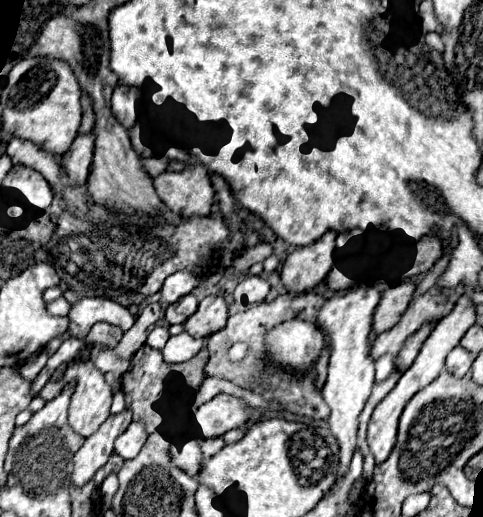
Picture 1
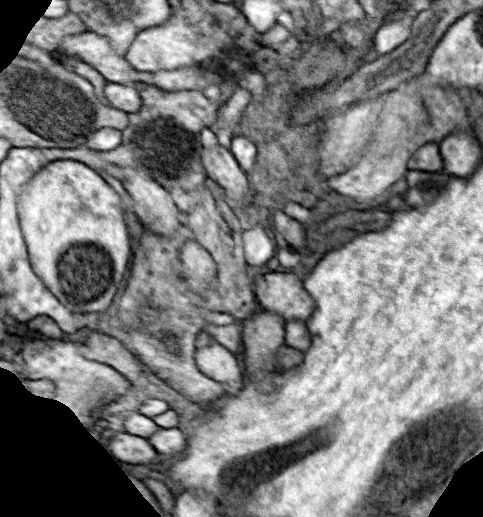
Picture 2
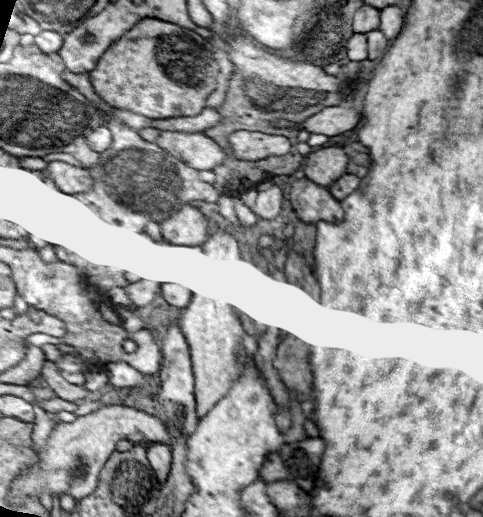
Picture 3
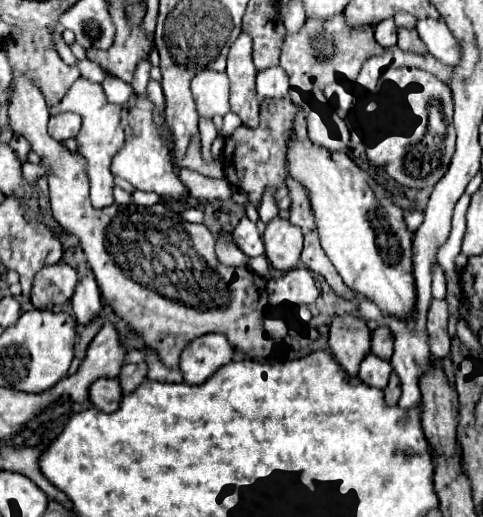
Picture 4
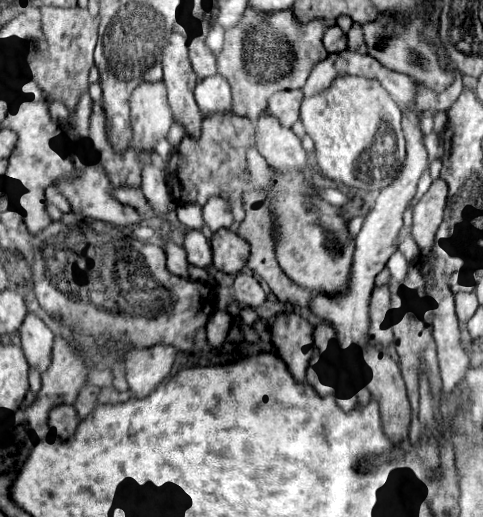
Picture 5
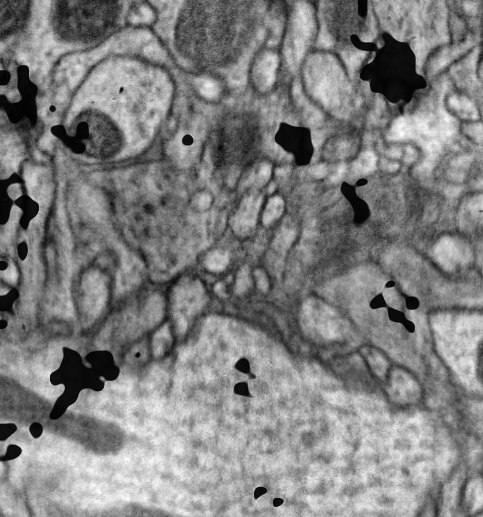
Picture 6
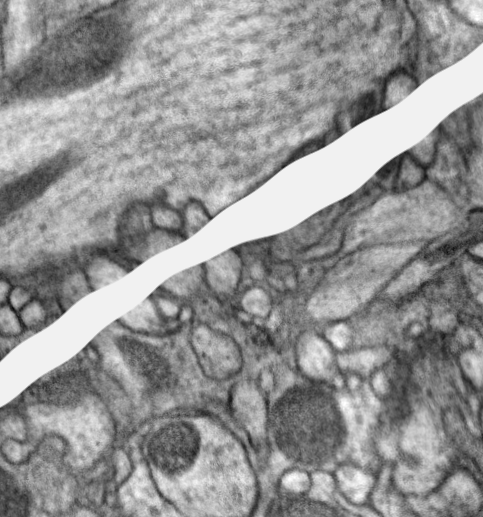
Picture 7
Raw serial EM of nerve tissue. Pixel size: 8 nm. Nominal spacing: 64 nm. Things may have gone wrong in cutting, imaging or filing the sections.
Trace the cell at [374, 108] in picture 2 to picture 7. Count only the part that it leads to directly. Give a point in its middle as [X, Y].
[349, 286]

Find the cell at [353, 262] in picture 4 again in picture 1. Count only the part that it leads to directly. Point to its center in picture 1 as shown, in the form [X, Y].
[295, 344]

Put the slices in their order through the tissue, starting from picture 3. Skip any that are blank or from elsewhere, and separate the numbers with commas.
3, 7, 2, 6, 1, 5, 4

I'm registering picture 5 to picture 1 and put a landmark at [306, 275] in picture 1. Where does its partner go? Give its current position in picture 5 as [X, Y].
[292, 326]

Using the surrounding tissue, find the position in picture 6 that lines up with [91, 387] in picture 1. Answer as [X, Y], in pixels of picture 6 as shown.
[332, 97]

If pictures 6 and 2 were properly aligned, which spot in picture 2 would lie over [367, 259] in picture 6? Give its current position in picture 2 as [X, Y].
[348, 107]

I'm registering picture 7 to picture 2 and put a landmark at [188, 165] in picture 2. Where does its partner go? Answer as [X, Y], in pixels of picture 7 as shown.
[299, 392]

